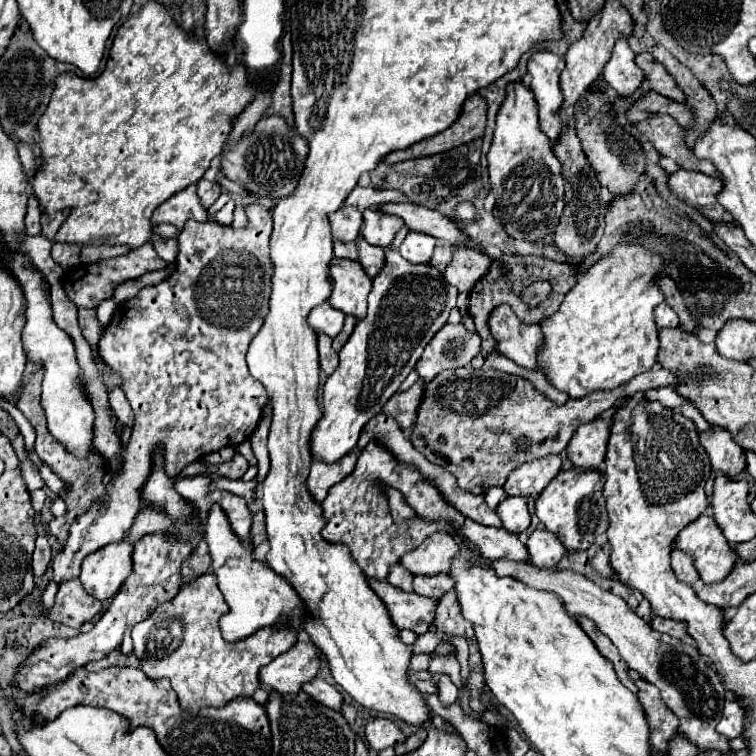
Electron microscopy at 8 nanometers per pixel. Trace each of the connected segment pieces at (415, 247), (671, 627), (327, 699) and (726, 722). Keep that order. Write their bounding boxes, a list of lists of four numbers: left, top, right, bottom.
[[400,231,436,263],[650,617,690,641],[302,677,342,709],[716,699,746,739]]

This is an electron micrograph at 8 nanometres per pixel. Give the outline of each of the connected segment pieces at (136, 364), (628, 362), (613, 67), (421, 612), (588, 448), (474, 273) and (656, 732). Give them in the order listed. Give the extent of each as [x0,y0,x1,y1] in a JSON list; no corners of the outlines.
[[52,203,274,583],[538,245,664,399],[602,35,644,97],[370,579,436,635],[566,419,610,471],[444,245,492,293],[636,679,678,753]]

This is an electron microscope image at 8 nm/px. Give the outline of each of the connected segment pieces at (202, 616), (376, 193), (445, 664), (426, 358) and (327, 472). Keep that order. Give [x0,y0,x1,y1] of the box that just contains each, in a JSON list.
[[132,575,298,715],[346,187,406,211],[428,657,466,690],[416,325,480,379],[306,449,358,503]]

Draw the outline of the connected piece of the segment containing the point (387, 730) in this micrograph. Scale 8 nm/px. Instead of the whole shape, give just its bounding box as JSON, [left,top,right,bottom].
[364,719,406,751]

